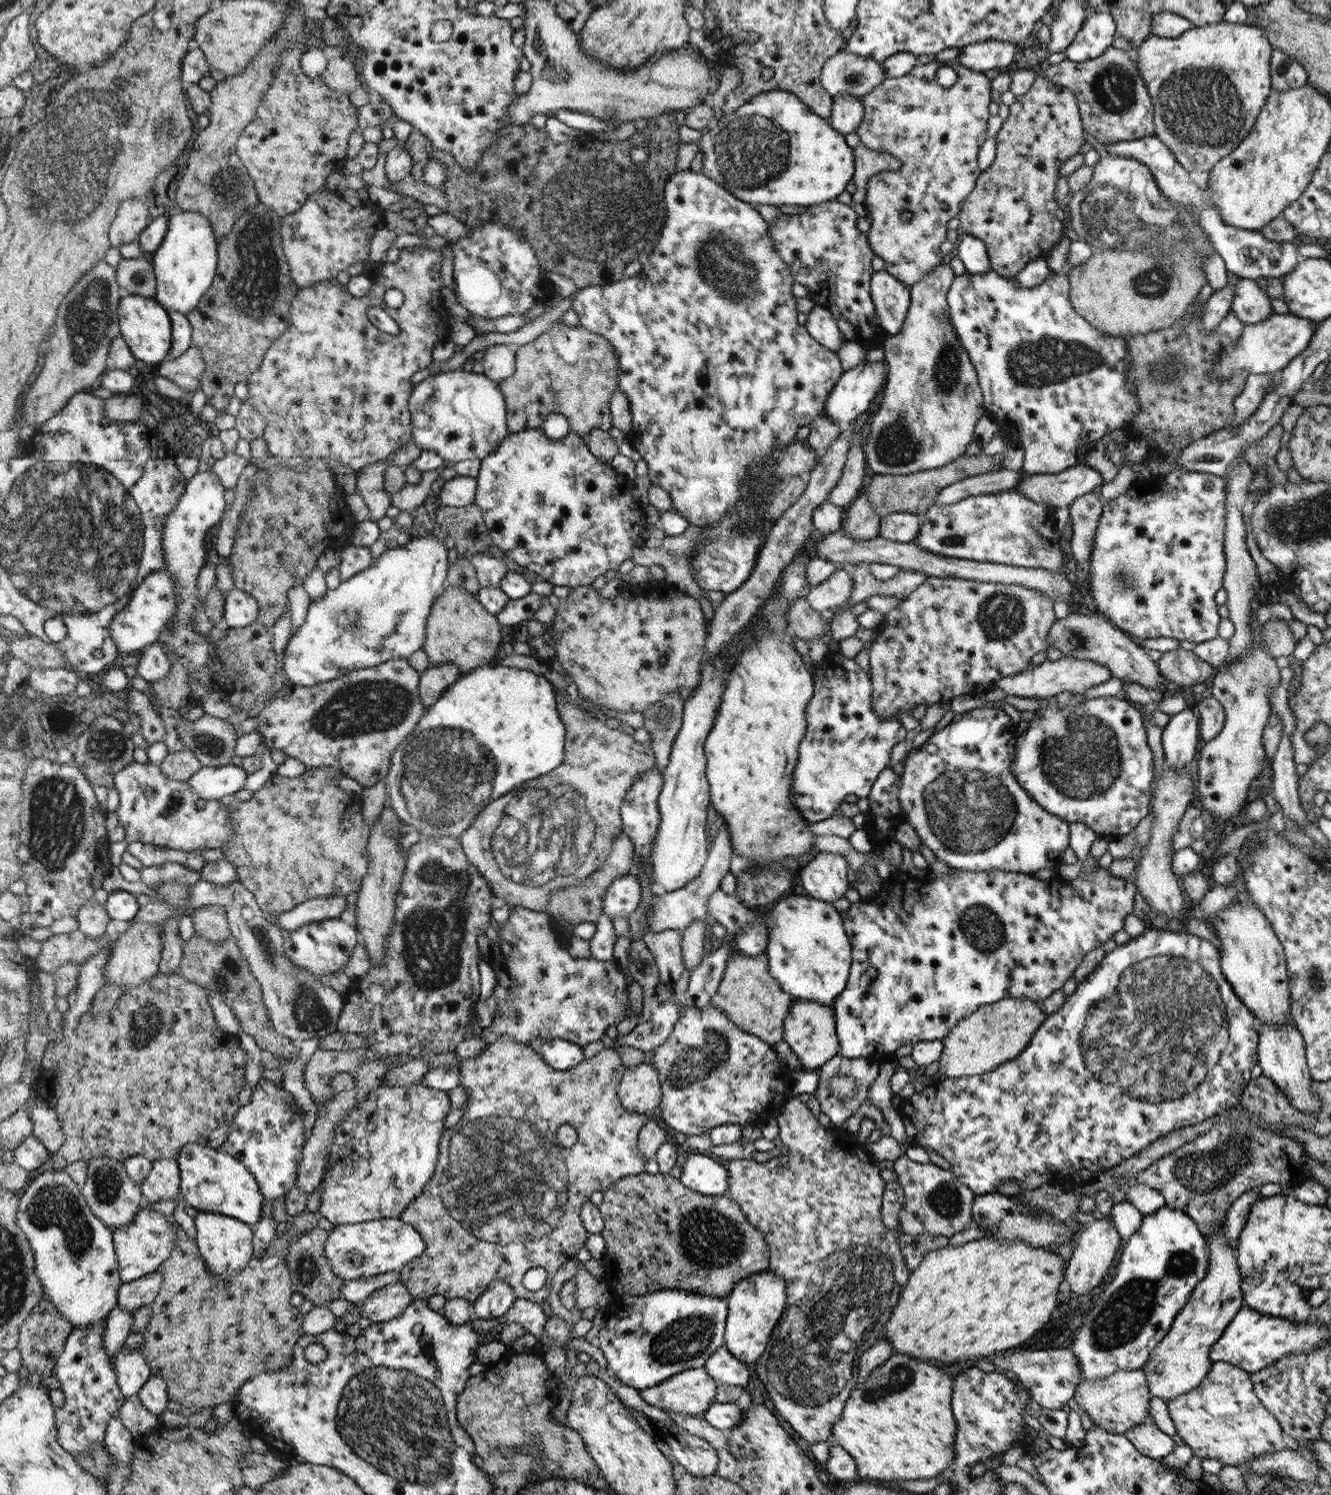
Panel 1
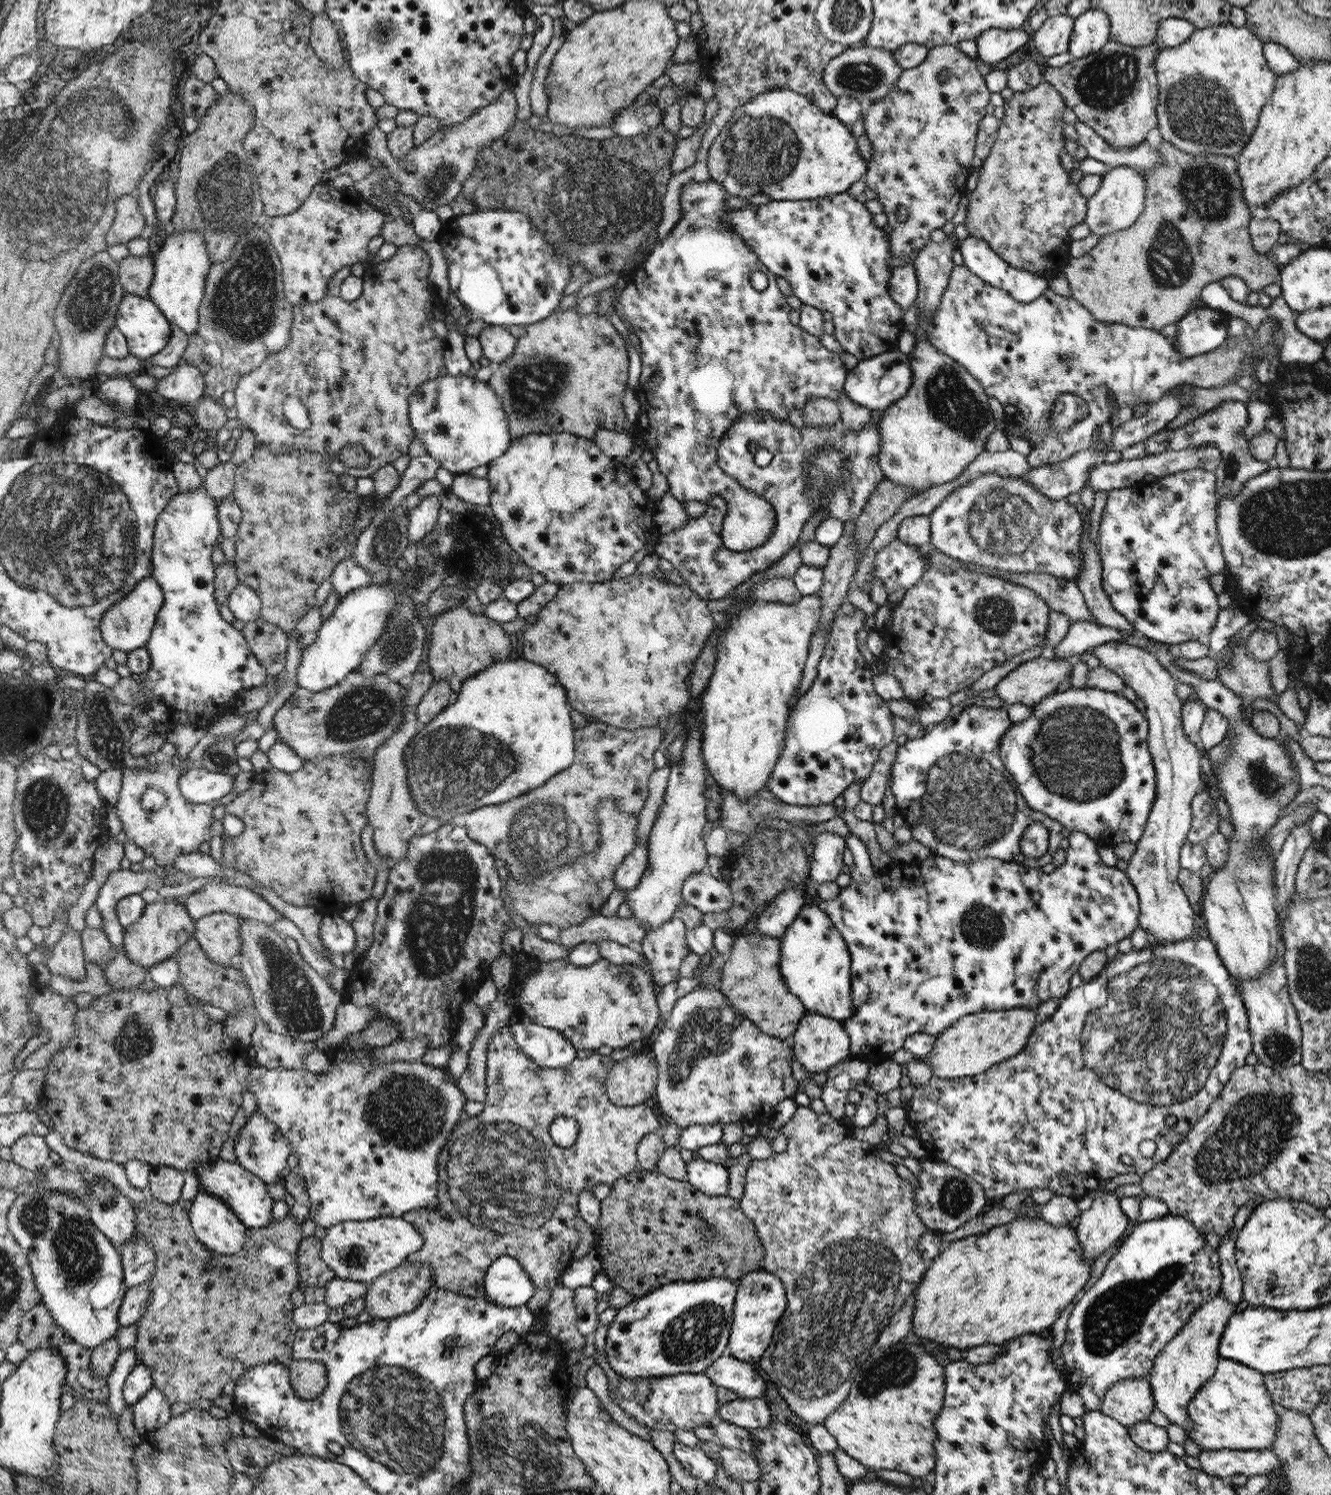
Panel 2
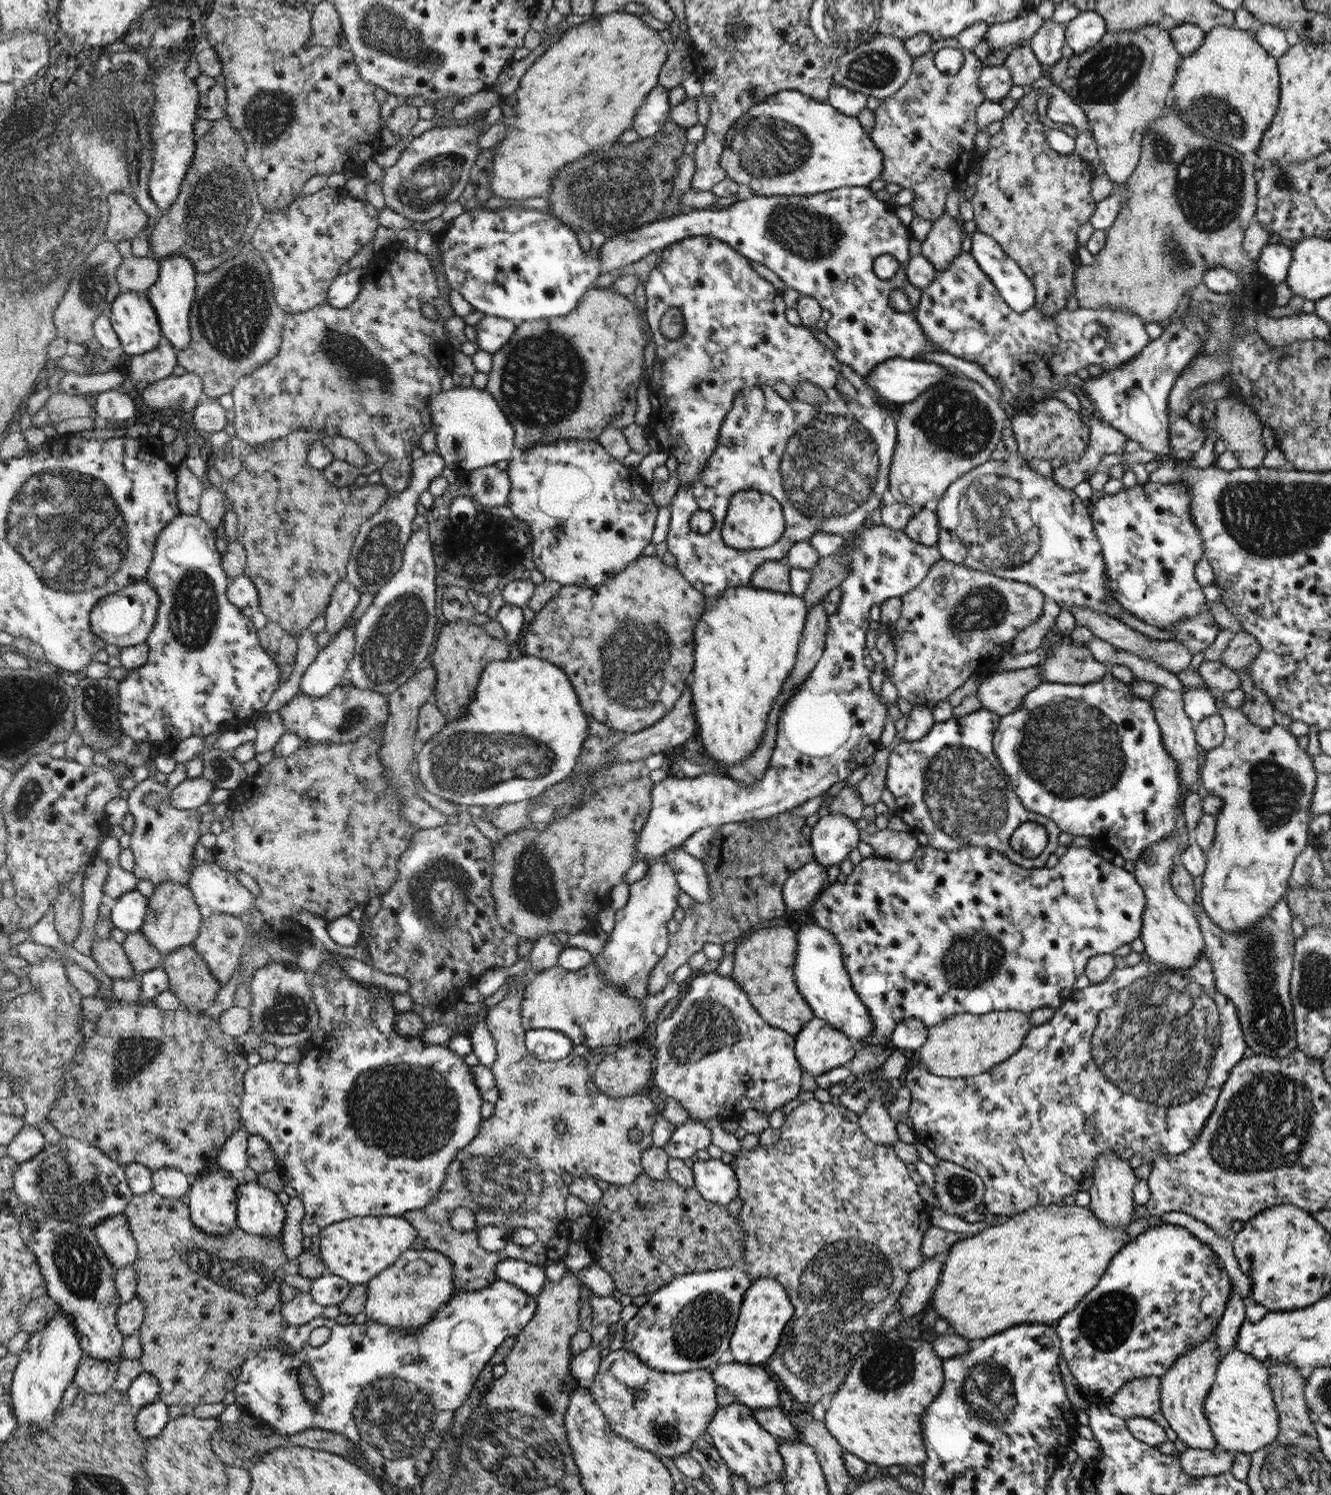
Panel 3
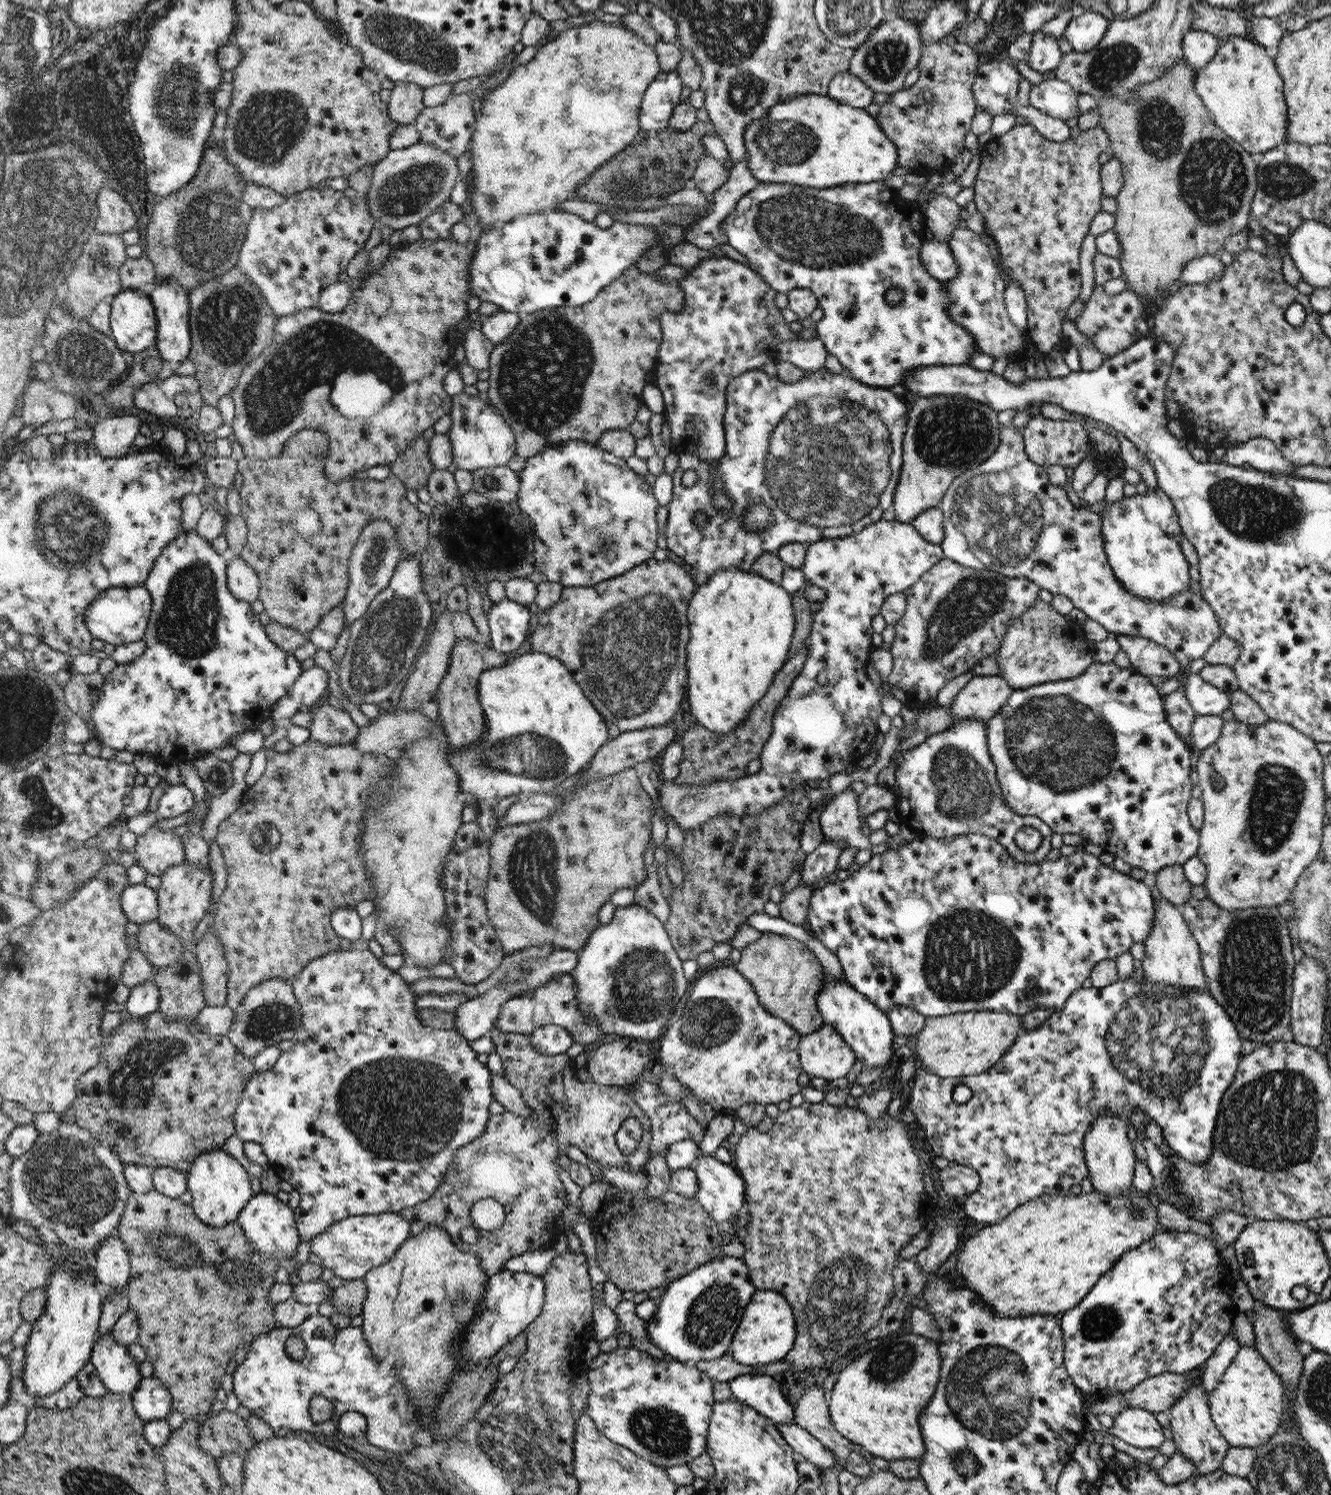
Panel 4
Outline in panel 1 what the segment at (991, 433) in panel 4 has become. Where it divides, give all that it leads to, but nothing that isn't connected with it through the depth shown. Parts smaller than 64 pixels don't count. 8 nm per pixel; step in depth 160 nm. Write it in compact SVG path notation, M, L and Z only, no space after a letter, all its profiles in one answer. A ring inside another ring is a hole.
M947 261L914 284L910 288L911 306L900 332L890 335L883 344L887 382L870 417L863 447L869 474L909 475L937 469L962 457L974 440L974 426L985 412L983 391L978 370L953 329L947 295L954 280L954 270Z

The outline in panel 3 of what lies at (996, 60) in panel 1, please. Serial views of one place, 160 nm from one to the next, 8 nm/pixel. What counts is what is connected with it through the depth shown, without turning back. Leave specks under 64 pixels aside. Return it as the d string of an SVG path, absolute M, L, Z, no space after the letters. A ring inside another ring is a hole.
M1032 10L1030 12L1024 11L1014 20L992 24L986 32L988 47L990 50L994 50L1006 48L1012 44L1027 44L1044 22L1045 19Z

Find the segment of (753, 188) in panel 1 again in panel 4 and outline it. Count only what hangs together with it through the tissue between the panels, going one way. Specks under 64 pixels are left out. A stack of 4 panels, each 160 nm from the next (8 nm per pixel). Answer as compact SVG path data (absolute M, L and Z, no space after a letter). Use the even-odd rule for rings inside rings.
M804 95L780 101L767 115L747 126L743 141L748 152L749 172L758 182L832 188L846 183L883 181L899 165L899 149L880 128L877 117L864 108L842 104L828 96Z

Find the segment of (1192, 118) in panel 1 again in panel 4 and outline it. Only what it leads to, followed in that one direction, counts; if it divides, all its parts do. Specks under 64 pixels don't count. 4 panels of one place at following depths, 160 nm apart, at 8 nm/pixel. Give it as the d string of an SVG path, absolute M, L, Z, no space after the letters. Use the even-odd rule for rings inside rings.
M1232 36L1226 42L1220 40L1216 56L1195 72L1194 91L1202 99L1216 126L1219 126L1232 140L1244 147L1250 155L1260 154L1286 142L1289 109L1284 99L1284 82L1276 69L1274 60L1268 56L1265 48L1251 38Z

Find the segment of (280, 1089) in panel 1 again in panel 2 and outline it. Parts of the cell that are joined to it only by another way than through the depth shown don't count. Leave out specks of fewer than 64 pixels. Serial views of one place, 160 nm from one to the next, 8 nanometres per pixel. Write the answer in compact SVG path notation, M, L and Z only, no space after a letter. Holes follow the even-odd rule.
M252 1112L246 1125L240 1130L234 1142L234 1152L238 1163L260 1177L268 1184L286 1177L286 1160L293 1152L291 1142L285 1134L272 1122L268 1122L260 1112Z

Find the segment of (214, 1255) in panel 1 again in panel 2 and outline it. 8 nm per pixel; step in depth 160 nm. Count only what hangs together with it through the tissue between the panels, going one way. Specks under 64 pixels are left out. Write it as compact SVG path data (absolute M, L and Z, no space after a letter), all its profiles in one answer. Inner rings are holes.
M199 1192L191 1204L191 1225L204 1245L225 1256L243 1250L248 1242L247 1226L221 1198Z

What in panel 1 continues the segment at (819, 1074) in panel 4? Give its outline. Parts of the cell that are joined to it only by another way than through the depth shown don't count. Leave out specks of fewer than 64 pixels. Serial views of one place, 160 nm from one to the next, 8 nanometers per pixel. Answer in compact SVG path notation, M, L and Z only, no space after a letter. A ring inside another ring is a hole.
M795 1001L791 1015L784 1020L784 1041L800 1061L802 1069L819 1069L834 1056L840 1055L838 1026L835 1025L835 1012L831 1006L814 1002Z

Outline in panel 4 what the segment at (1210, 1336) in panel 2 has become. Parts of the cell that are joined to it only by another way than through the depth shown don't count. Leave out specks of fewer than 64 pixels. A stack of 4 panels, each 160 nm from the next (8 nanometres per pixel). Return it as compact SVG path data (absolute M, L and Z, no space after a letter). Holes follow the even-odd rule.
M1198 1379L1190 1385L1185 1393L1169 1408L1171 1420L1169 1428L1173 1432L1173 1441L1177 1444L1177 1452L1186 1460L1194 1464L1194 1475L1206 1476L1221 1469L1227 1450L1231 1447L1229 1442L1220 1434L1209 1413L1208 1395L1203 1387L1203 1379Z

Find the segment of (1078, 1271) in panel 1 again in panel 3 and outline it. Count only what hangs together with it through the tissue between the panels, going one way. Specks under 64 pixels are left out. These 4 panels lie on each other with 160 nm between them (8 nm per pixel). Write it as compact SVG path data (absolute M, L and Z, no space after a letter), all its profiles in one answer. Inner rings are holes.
M1113 1150L1103 1152L1096 1158L1095 1176L1091 1182L1089 1193L1091 1203L1089 1209L1095 1213L1095 1217L1106 1226L1127 1226L1138 1215L1139 1210L1134 1204L1133 1188L1137 1183L1136 1175L1129 1162L1122 1160Z

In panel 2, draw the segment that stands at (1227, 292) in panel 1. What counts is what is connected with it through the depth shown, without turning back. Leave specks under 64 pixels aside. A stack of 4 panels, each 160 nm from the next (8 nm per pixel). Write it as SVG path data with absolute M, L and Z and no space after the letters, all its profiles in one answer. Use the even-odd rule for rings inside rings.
M1197 304L1176 323L1178 330L1177 335L1173 338L1176 338L1178 345L1173 345L1172 338L1170 339L1172 341L1172 346L1177 353L1184 355L1185 358L1216 350L1227 338L1227 321L1227 314L1220 309Z

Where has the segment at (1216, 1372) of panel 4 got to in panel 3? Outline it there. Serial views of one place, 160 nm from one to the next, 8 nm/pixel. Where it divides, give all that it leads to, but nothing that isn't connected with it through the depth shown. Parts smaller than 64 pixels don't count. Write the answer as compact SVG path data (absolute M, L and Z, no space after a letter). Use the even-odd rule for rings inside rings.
M1231 1284L1231 1292L1229 1294L1226 1308L1224 1309L1222 1318L1220 1319L1219 1325L1217 1326L1217 1343L1218 1343L1218 1352L1219 1352L1219 1362L1224 1358L1225 1354L1228 1354L1232 1349L1236 1346L1236 1337L1238 1336L1238 1329L1240 1328L1240 1325L1246 1320L1245 1317L1245 1308L1244 1308L1244 1299L1242 1298L1242 1295L1236 1290L1232 1289Z

